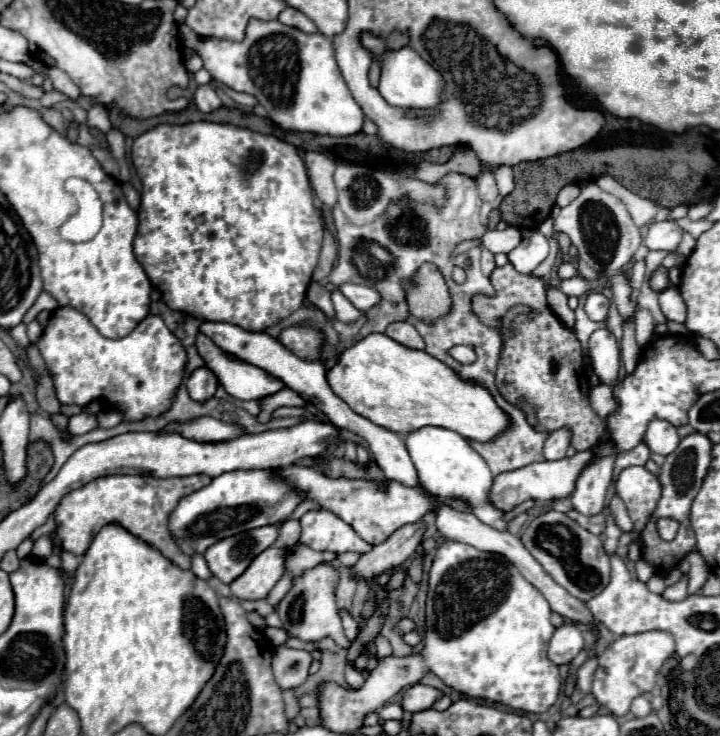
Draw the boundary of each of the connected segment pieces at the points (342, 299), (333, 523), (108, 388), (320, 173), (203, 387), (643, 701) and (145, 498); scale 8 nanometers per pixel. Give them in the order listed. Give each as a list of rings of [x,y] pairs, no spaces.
[[[338,290],[332,292],[332,304],[334,304],[334,310],[336,310],[336,318],[340,322],[354,322],[362,312],[356,310],[348,300],[346,296],[342,296]]]
[[[316,508],[306,512],[300,518],[302,536],[300,542],[314,550],[330,550],[336,554],[342,552],[368,552],[370,544],[366,544],[342,518],[326,508]]]
[[[58,308],[52,312],[50,324],[36,346],[48,366],[48,372],[54,378],[60,404],[86,406],[92,400],[106,398],[114,408],[124,412],[124,420],[142,420],[144,416],[158,416],[158,412],[170,408],[170,400],[174,400],[174,388],[178,388],[178,384],[182,382],[182,372],[186,366],[186,352],[182,352],[180,340],[166,328],[160,316],[152,314],[148,314],[128,336],[112,340],[104,338],[76,308]]]
[[[306,152],[304,164],[316,196],[322,200],[322,204],[332,208],[336,204],[336,186],[332,178],[336,162],[322,152]]]
[[[196,368],[188,380],[186,380],[186,388],[190,392],[190,398],[194,400],[206,400],[206,398],[212,398],[216,388],[218,388],[218,380],[216,376],[206,368]]]
[[[638,696],[634,702],[632,702],[632,708],[630,712],[636,716],[636,718],[644,718],[648,714],[652,714],[652,706],[650,706],[650,700],[646,696]]]
[[[194,474],[194,476],[182,476],[182,478],[154,478],[154,476],[102,476],[92,482],[88,482],[82,488],[76,488],[68,492],[62,502],[56,508],[56,540],[60,542],[62,550],[68,550],[72,554],[84,554],[94,540],[94,536],[100,532],[102,526],[110,522],[122,524],[128,532],[142,538],[144,542],[158,548],[166,558],[170,558],[180,568],[190,568],[190,556],[186,556],[178,544],[172,540],[172,534],[168,530],[168,518],[178,506],[178,502],[210,484],[210,476],[206,474]]]

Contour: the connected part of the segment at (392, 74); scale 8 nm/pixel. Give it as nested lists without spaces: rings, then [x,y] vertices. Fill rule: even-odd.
[[[362,32],[360,34],[360,44],[374,56],[380,60],[380,84],[378,84],[378,92],[380,96],[396,108],[422,108],[422,110],[430,110],[436,108],[442,102],[442,92],[446,88],[446,82],[442,78],[442,74],[430,66],[414,48],[410,46],[402,46],[398,50],[388,50],[386,40],[380,36],[374,36],[370,32]]]

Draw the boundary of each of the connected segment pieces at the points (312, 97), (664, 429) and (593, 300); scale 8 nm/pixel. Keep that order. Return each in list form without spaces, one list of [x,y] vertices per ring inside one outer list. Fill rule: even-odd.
[[[252,18],[246,28],[246,36],[240,42],[232,40],[218,40],[218,38],[200,38],[196,36],[186,24],[180,26],[180,38],[186,48],[192,48],[204,62],[204,68],[212,74],[214,80],[226,84],[236,92],[248,92],[260,100],[260,104],[268,110],[270,120],[280,124],[286,130],[300,130],[300,132],[314,132],[314,134],[328,134],[328,136],[352,136],[362,130],[362,110],[358,108],[356,100],[350,96],[346,80],[340,74],[336,64],[336,54],[332,40],[316,34],[306,34],[298,28],[286,26],[278,20],[256,20]]]
[[[652,420],[648,424],[648,430],[646,430],[646,438],[644,438],[646,446],[654,452],[654,454],[662,454],[662,456],[668,456],[672,454],[678,444],[680,444],[680,436],[676,432],[676,428],[666,422],[666,420]]]
[[[592,292],[592,294],[588,294],[586,304],[584,304],[584,310],[586,310],[586,314],[588,314],[590,320],[596,320],[596,322],[606,320],[608,308],[610,308],[608,296],[604,296],[602,292]]]

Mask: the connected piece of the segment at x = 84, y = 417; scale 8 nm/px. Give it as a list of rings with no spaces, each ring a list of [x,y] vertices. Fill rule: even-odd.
[[[86,410],[72,416],[70,424],[68,424],[70,434],[86,434],[86,432],[90,432],[94,428],[98,428],[98,418],[96,418],[96,414],[90,414]]]

